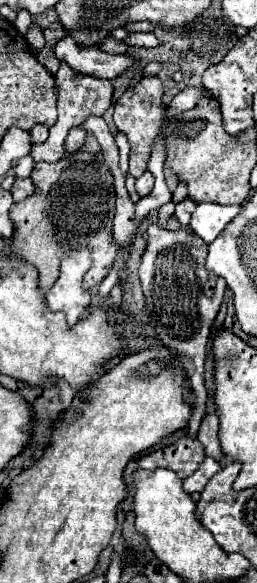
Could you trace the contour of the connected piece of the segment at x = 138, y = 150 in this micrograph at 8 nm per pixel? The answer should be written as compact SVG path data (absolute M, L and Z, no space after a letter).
M144 76L134 87L131 87L120 96L114 108L114 122L118 132L126 134L130 143L129 174L134 178L140 177L147 170L147 163L151 154L155 136L160 133L161 124L164 124L162 97L164 89L161 80L156 76Z

